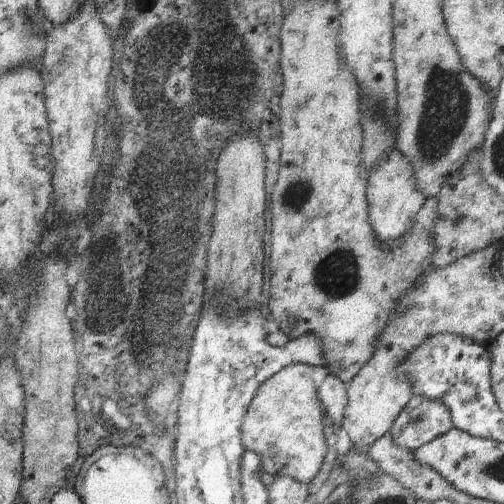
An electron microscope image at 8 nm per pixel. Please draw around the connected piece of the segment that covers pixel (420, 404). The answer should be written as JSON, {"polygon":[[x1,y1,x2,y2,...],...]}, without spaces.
{"polygon":[[414,395,391,430,395,444,417,450,454,428,449,408,439,400]]}

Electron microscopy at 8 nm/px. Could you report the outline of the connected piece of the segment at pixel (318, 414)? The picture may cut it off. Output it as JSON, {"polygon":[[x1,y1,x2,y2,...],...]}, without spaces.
{"polygon":[[291,364,259,388,243,422,242,442,246,450,261,458,263,472,273,477,291,476,297,482,308,484,330,456,323,420,323,402,313,382,313,366]]}

